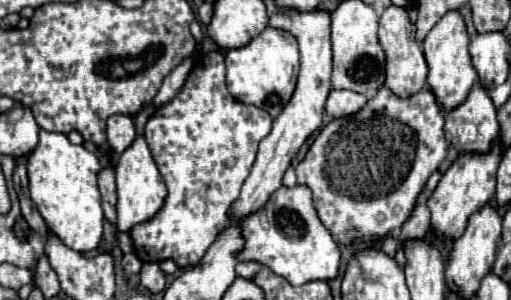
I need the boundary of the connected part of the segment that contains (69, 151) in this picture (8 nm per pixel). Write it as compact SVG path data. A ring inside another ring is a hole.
M39 133L39 145L27 159L29 191L41 217L51 233L55 233L69 249L87 253L95 249L103 235L103 207L97 177L101 173L99 159L83 145L69 143L63 133Z

